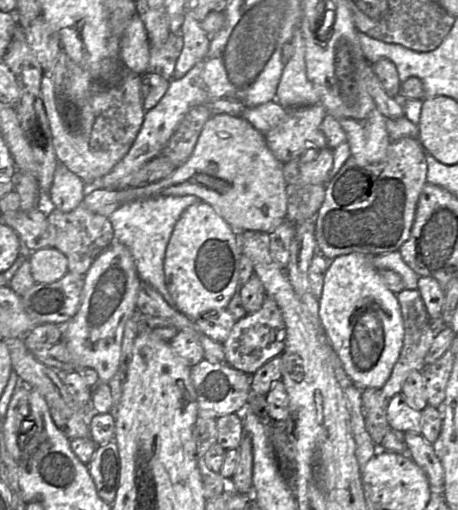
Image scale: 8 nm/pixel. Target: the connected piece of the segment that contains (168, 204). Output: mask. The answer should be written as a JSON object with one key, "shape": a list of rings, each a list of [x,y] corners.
{"shape":[[[195,195],[155,197],[123,204],[108,216],[113,228],[113,241],[130,250],[140,280],[151,285],[171,306],[175,303],[166,287],[164,275],[166,248],[181,214],[199,201]]]}

